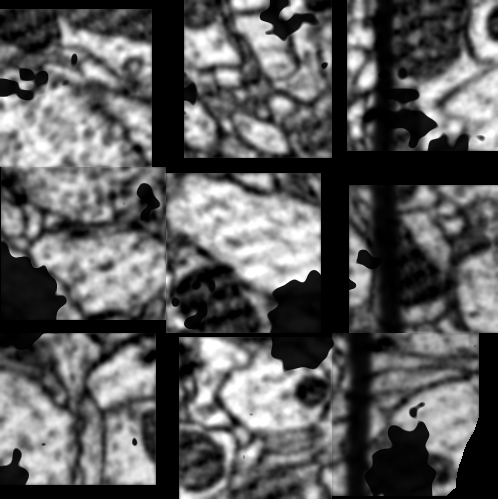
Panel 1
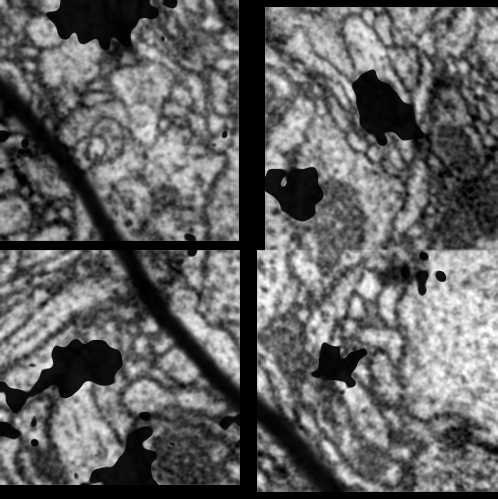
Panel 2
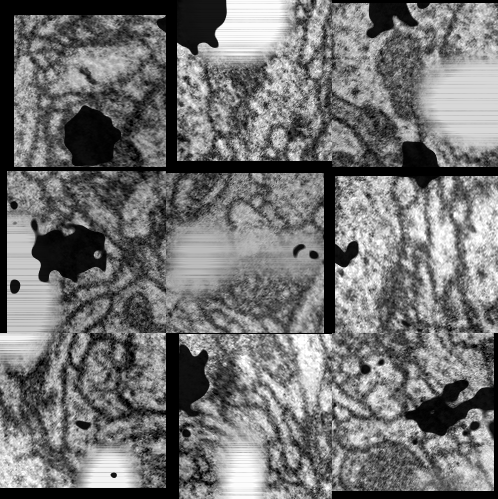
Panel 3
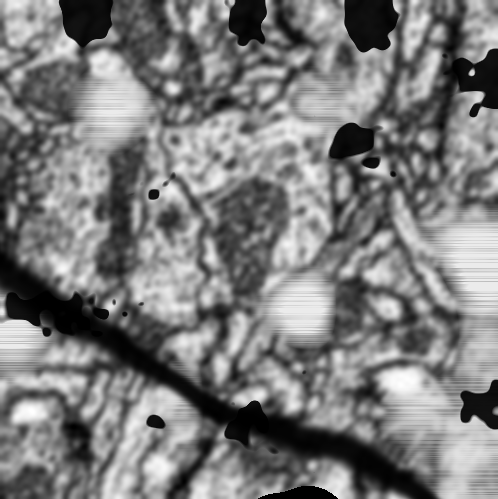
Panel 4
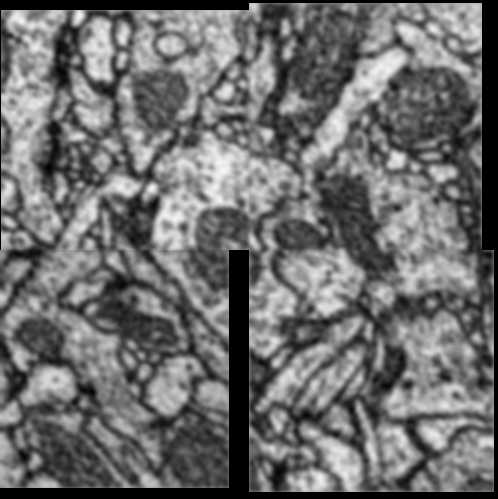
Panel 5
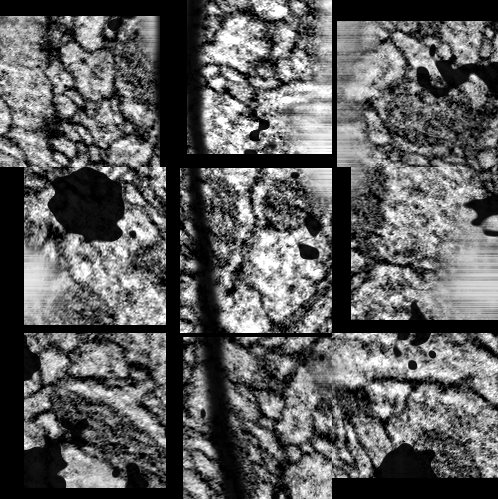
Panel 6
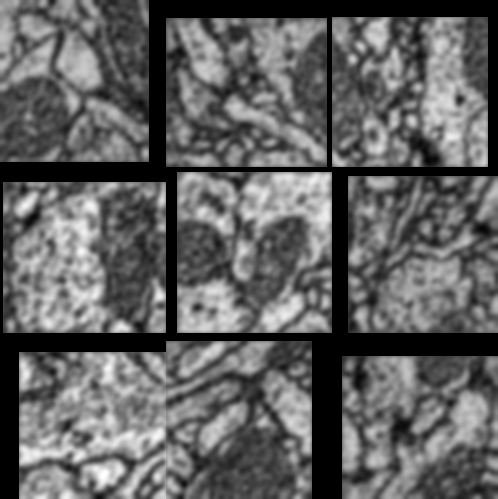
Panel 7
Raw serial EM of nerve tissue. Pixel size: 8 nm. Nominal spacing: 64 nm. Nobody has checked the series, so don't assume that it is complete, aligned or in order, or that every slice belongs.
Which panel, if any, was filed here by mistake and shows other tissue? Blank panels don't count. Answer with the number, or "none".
1

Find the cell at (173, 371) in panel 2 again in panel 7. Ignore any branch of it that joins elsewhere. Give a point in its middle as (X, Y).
(230, 418)

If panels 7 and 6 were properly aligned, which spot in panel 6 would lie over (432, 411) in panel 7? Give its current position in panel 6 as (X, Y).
(100, 357)

